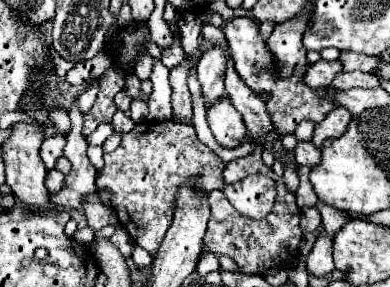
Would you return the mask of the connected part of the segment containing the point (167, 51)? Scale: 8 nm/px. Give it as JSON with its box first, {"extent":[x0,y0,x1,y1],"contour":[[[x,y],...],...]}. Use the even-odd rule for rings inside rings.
{"extent":[161,36,185,68],"contour":[[[173,36],[171,46],[167,46],[167,48],[161,50],[161,62],[163,62],[167,68],[171,68],[171,66],[177,66],[177,64],[181,62],[181,58],[185,58],[181,40],[177,40],[177,38]]]}

